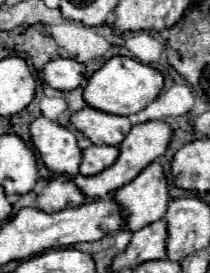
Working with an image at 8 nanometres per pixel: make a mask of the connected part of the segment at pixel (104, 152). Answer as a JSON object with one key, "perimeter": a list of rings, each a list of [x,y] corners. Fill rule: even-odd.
{"perimeter":[[[89,146],[83,150],[83,160],[79,172],[83,176],[93,176],[99,174],[101,170],[109,168],[119,156],[119,148],[115,146]]]}

